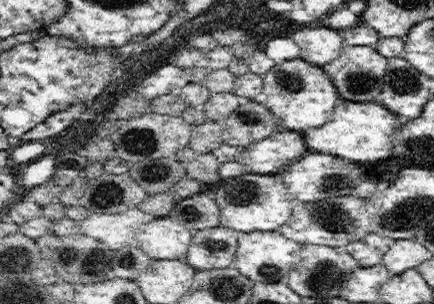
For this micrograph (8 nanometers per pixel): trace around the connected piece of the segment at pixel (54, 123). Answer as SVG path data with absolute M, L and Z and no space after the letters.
M81 102L75 104L74 106L68 107L63 111L56 111L51 114L45 121L38 123L33 129L30 129L22 135L20 138L20 143L33 142L37 139L45 139L45 137L51 137L61 133L63 129L67 129L71 125L71 121L76 121L79 119L79 115L85 111L87 103Z

